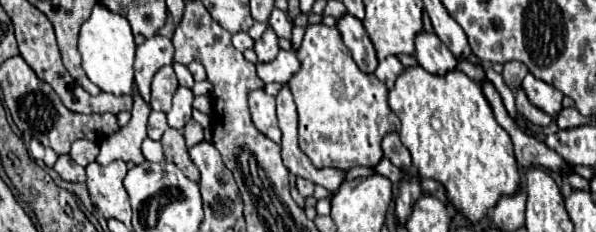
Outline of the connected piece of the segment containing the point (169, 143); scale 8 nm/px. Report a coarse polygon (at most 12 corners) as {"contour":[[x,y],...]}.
{"contour":[[167,129],[161,145],[167,161],[191,181],[199,169],[189,157],[181,131]]}

